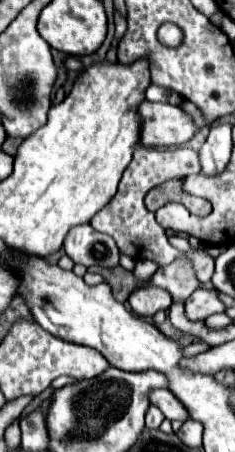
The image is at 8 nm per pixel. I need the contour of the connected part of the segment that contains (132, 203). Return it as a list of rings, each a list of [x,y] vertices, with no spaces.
[[[137,146],[135,154],[133,154],[133,160],[129,162],[129,166],[125,168],[123,172],[123,178],[119,182],[119,190],[117,194],[111,198],[111,202],[99,210],[93,220],[91,220],[91,226],[97,230],[97,232],[103,232],[103,234],[109,234],[115,242],[117,242],[117,248],[121,252],[125,252],[127,256],[135,258],[135,260],[155,260],[159,266],[167,266],[171,264],[175,258],[179,256],[185,256],[193,262],[193,268],[197,272],[197,278],[207,284],[211,282],[211,274],[215,270],[215,264],[213,264],[213,258],[203,250],[203,248],[195,248],[191,252],[179,252],[177,248],[173,248],[165,236],[165,230],[157,224],[155,220],[155,214],[149,212],[143,204],[143,198],[145,194],[171,180],[171,178],[181,178],[181,176],[189,176],[193,172],[199,172],[201,170],[201,164],[199,164],[199,156],[195,150],[191,148],[165,148],[165,150],[159,150],[159,148],[143,148],[143,146]]]

